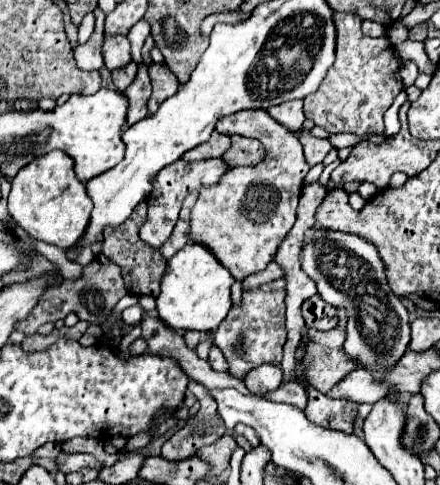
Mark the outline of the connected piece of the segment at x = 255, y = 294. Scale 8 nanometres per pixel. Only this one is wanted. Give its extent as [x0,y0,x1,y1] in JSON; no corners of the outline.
[215,279,287,379]

